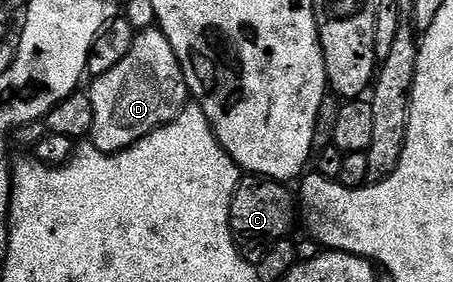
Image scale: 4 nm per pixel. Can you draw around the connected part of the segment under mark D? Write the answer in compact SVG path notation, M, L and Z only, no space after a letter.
M159 28L139 31L122 64L110 68L110 72L95 79L91 85L94 124L90 142L104 154L118 154L128 149L138 139L175 120L190 102L178 56L174 56L170 40L166 40Z

